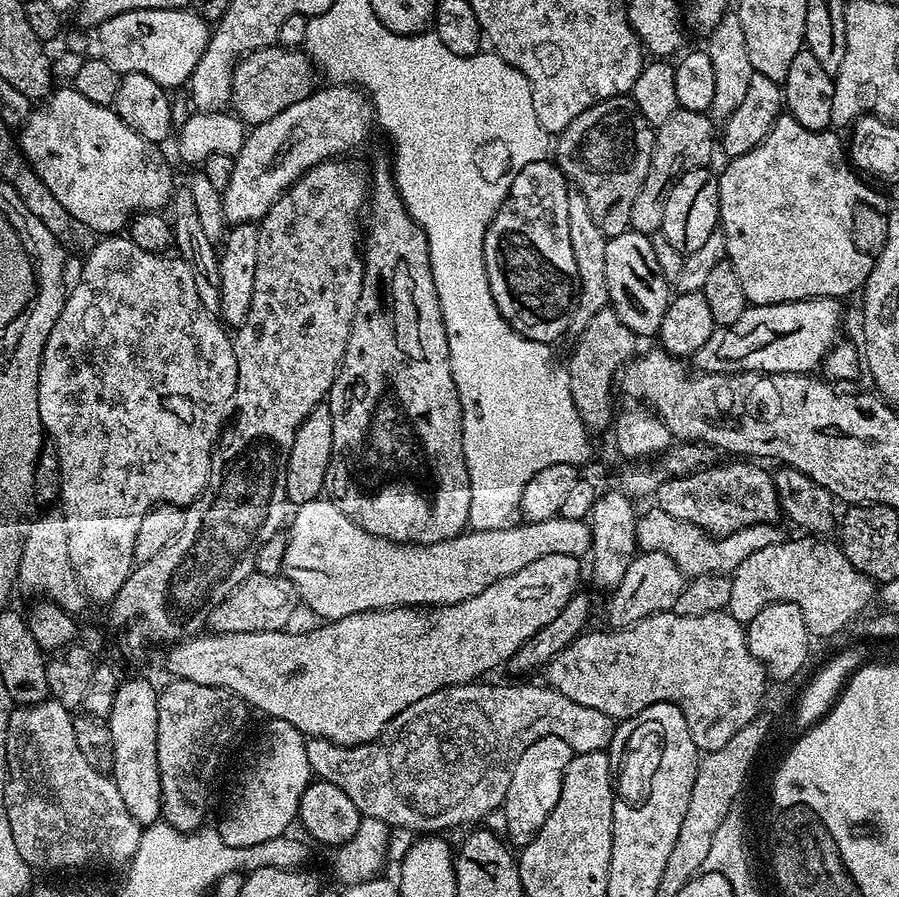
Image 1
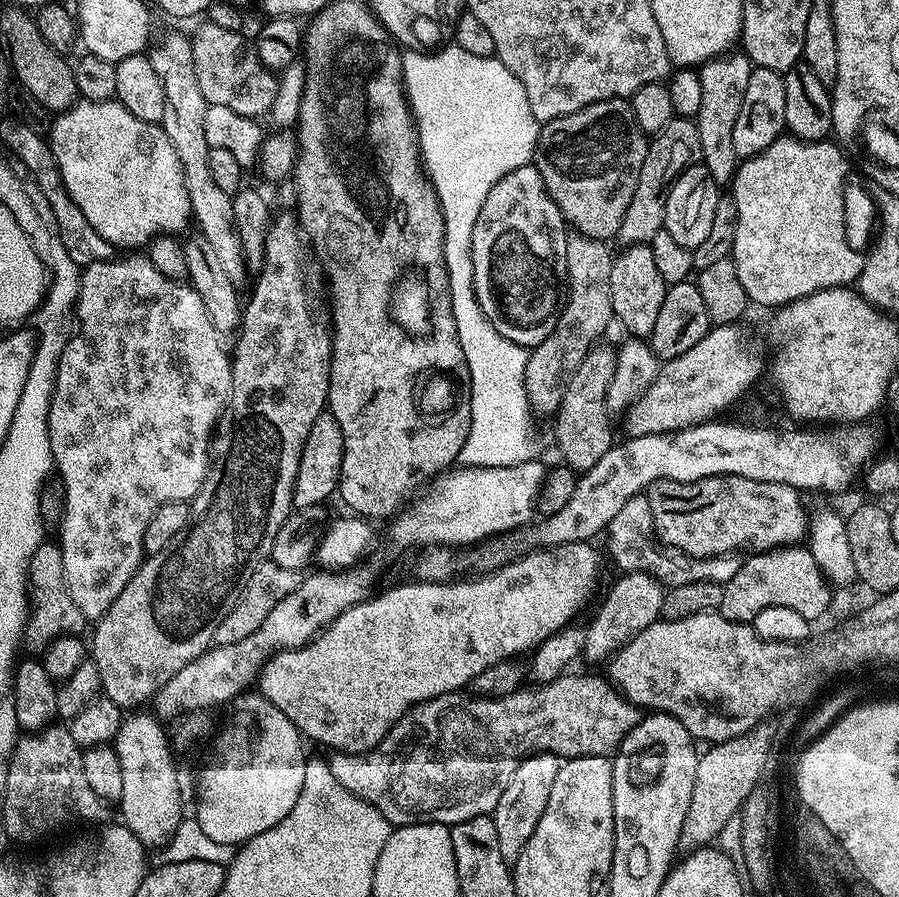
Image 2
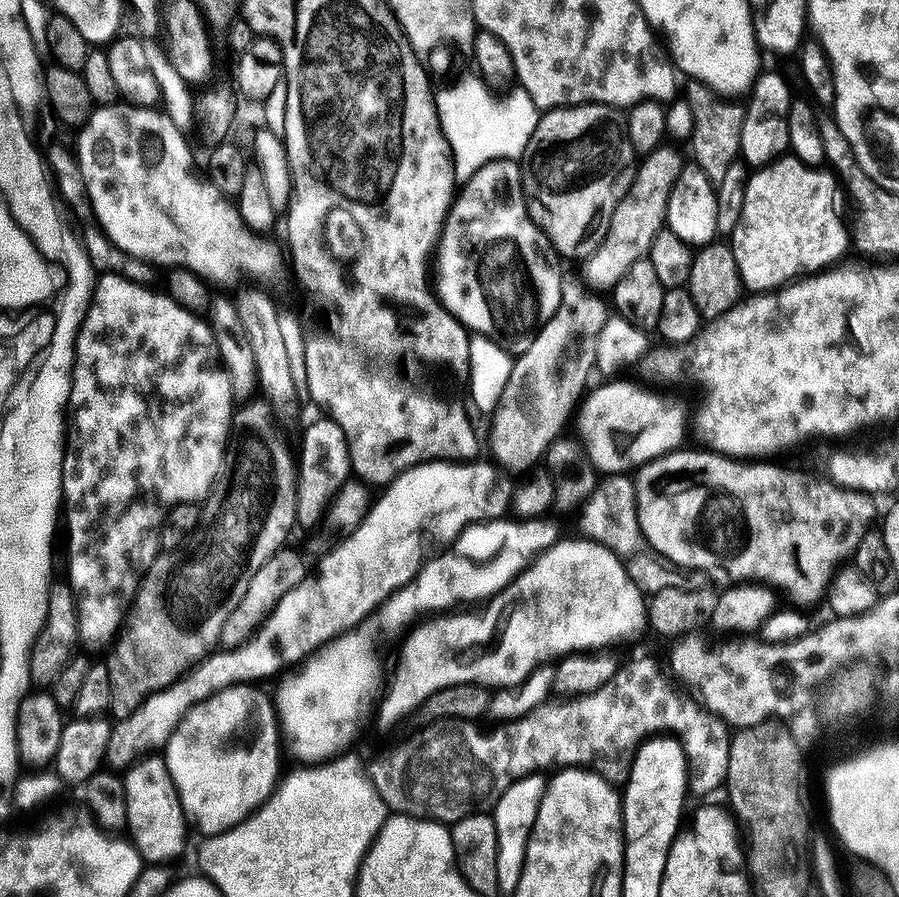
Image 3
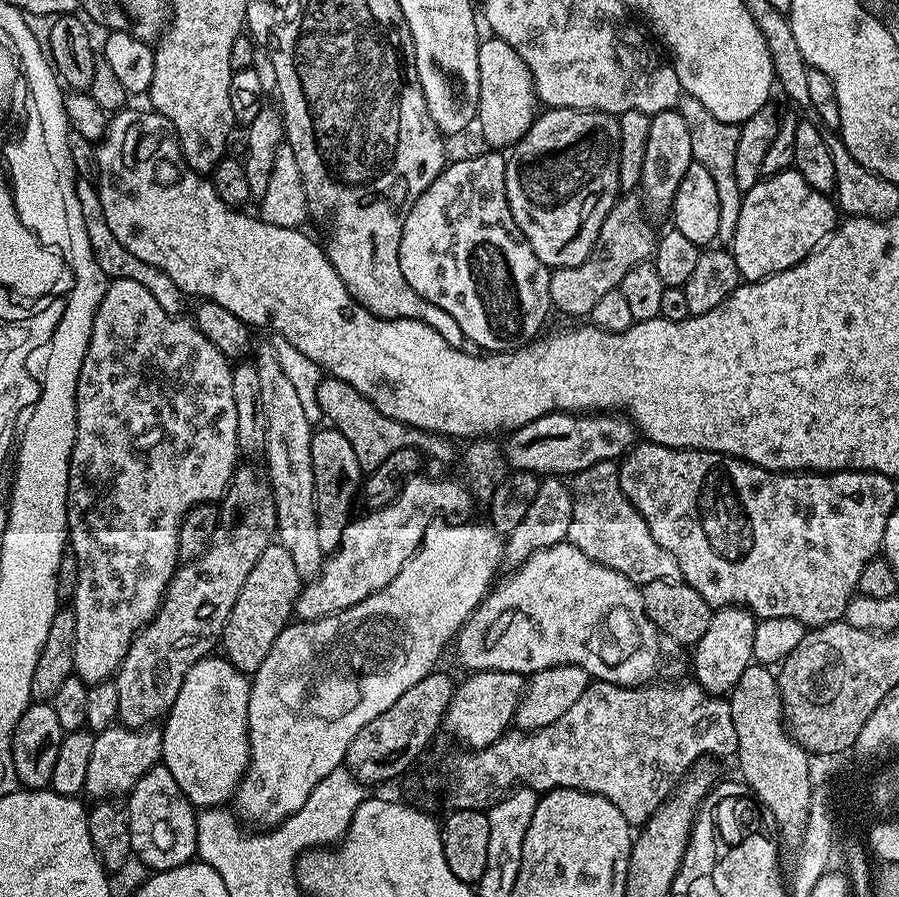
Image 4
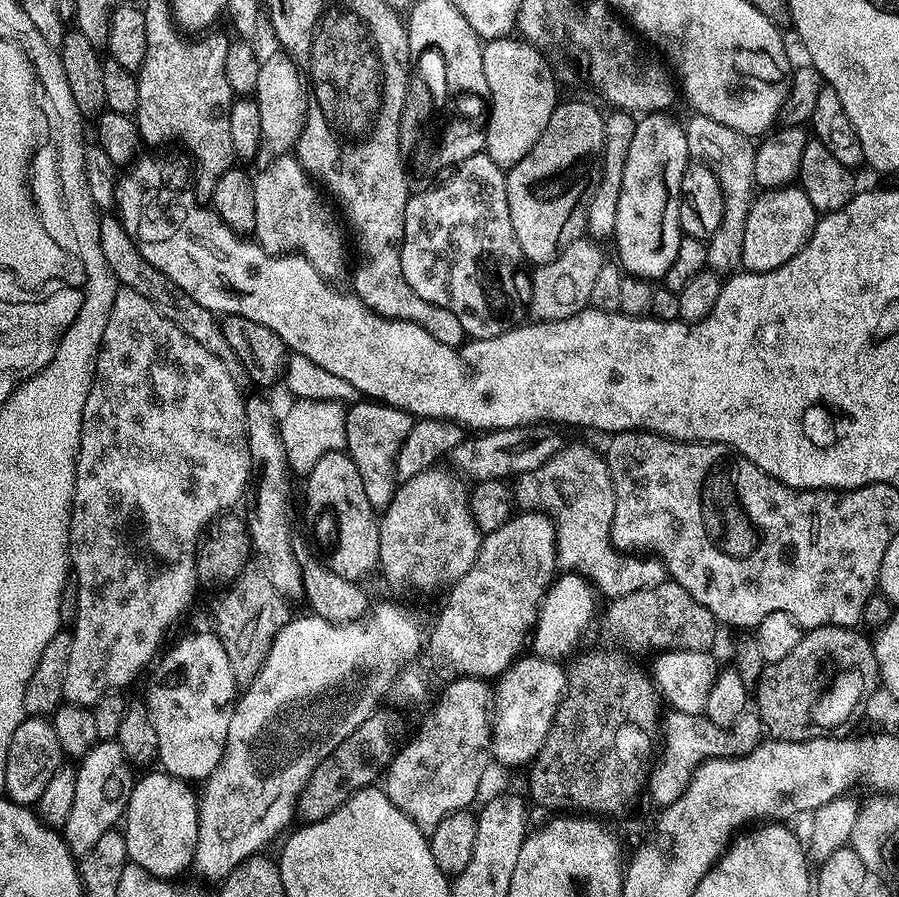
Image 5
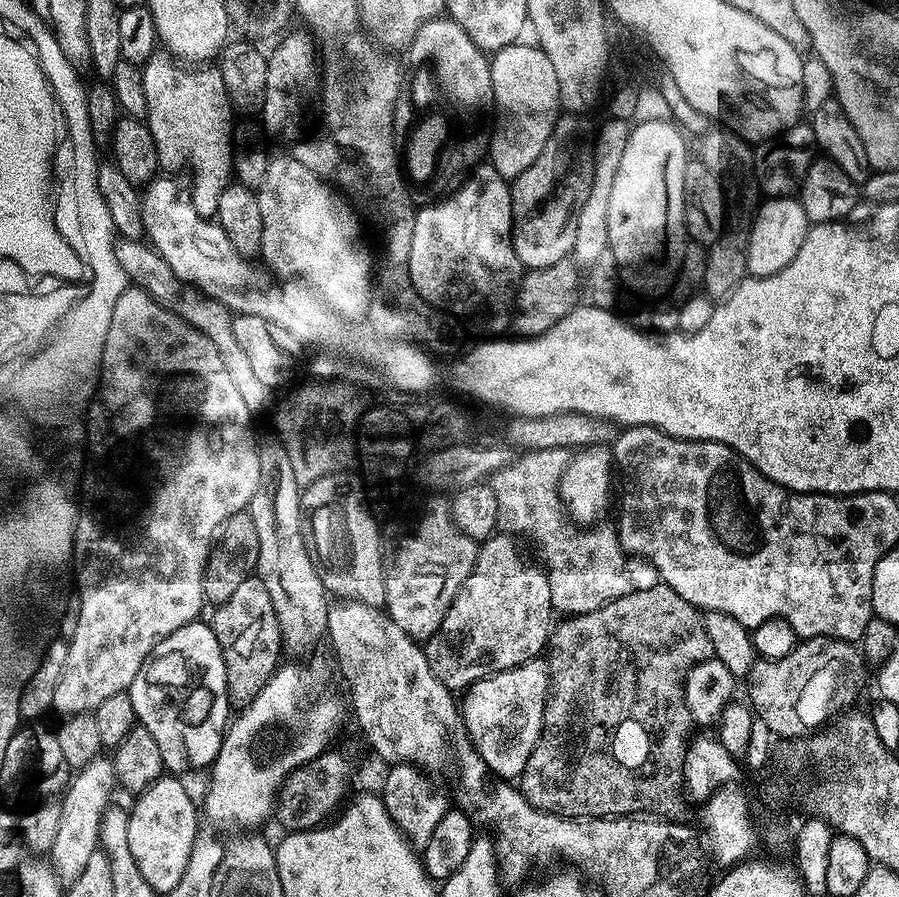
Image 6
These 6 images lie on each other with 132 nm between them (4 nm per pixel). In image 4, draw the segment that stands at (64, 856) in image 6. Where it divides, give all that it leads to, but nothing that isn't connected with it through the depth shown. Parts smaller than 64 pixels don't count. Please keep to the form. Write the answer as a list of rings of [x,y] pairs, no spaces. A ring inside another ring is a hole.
[[[113,726],[104,732],[95,733],[95,737],[94,750],[90,753],[90,767],[86,770],[84,792],[92,795],[91,799],[96,802],[127,797],[133,786],[155,764],[161,763],[164,754],[162,750],[164,738],[161,729],[156,726],[142,729]]]

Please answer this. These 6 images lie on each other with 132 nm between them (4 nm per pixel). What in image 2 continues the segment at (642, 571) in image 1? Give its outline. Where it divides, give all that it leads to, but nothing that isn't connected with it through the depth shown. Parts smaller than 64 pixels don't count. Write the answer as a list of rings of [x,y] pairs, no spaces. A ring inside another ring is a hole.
[[[626,572],[617,577],[612,584],[612,589],[605,594],[596,617],[584,628],[582,656],[592,664],[602,663],[603,665],[611,661],[615,654],[636,635],[661,619],[660,607],[664,601],[665,589],[652,576],[644,572]]]

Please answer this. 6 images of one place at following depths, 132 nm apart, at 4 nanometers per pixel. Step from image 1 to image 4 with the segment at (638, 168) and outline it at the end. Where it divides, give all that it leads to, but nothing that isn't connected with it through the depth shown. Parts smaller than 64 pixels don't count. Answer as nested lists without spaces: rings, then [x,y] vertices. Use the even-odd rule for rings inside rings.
[[[549,108],[541,111],[530,130],[507,153],[504,181],[510,214],[526,242],[549,270],[578,266],[590,258],[606,214],[621,195],[618,182],[618,154],[622,150],[620,121],[610,112],[583,112],[577,108]]]

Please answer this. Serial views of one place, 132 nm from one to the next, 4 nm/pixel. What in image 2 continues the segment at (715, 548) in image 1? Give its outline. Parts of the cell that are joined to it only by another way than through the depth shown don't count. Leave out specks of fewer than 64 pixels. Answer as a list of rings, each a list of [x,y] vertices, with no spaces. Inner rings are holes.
[[[644,494],[632,496],[626,502],[626,506],[622,506],[618,514],[614,514],[606,529],[607,536],[608,552],[612,555],[613,562],[620,567],[621,573],[644,572],[665,589],[682,586],[685,582],[714,582],[724,585],[730,582],[730,578],[734,578],[741,565],[741,561],[736,558],[724,556],[689,558],[676,548],[661,546],[654,539],[650,502]]]

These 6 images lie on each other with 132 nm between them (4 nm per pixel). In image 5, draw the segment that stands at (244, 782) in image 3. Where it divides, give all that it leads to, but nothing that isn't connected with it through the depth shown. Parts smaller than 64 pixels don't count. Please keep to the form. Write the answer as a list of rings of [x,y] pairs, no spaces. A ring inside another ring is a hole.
[[[208,632],[186,637],[165,656],[160,684],[154,685],[146,697],[148,712],[158,730],[159,767],[189,782],[207,780],[218,766],[226,746],[226,730],[230,730],[232,705],[238,699],[230,658],[226,658],[219,636]]]

